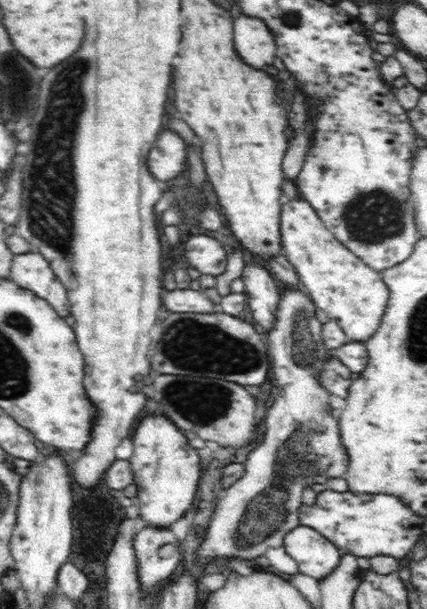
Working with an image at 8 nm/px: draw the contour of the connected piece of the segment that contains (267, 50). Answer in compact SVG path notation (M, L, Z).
M241 16L234 20L233 44L237 55L257 71L267 72L276 57L272 31L257 17Z

